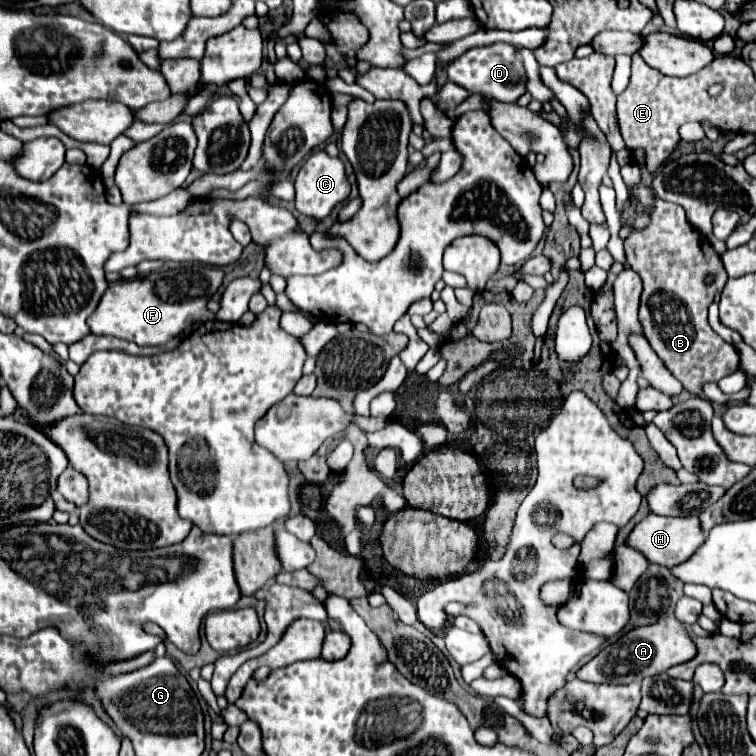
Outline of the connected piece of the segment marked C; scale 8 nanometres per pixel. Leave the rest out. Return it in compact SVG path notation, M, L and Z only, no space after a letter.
M312 151L312 155L306 159L302 169L298 171L294 187L296 187L296 197L294 197L296 209L302 215L308 215L312 219L326 217L338 203L342 203L350 195L344 163L338 157L328 157L326 151Z

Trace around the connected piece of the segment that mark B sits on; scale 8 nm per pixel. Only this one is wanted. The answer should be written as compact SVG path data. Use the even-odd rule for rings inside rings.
M638 185L638 211L652 205L652 221L644 231L634 231L626 241L628 265L642 279L642 303L640 303L640 323L644 325L644 335L662 359L664 367L684 385L692 395L702 393L702 385L708 381L720 381L722 377L734 373L740 367L738 351L726 343L708 325L708 307L714 295L720 293L728 281L722 257L712 249L706 235L688 223L682 207L676 203L662 203L644 185ZM712 273L716 279L712 285L704 283L704 277Z

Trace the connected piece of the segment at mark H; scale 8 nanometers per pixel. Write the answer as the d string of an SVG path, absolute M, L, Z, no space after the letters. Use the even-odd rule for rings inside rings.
M654 513L644 517L626 539L626 543L642 551L646 559L650 559L652 563L662 563L664 567L676 567L688 561L704 541L706 541L706 535L700 527L698 517L660 517Z

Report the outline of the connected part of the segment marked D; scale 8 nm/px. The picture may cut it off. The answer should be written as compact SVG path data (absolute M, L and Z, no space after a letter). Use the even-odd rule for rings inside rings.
M492 43L492 45L468 49L464 55L460 55L456 61L450 63L448 79L464 87L468 93L482 93L494 99L502 99L502 103L514 103L518 97L522 97L528 91L524 63L516 47L510 43Z

